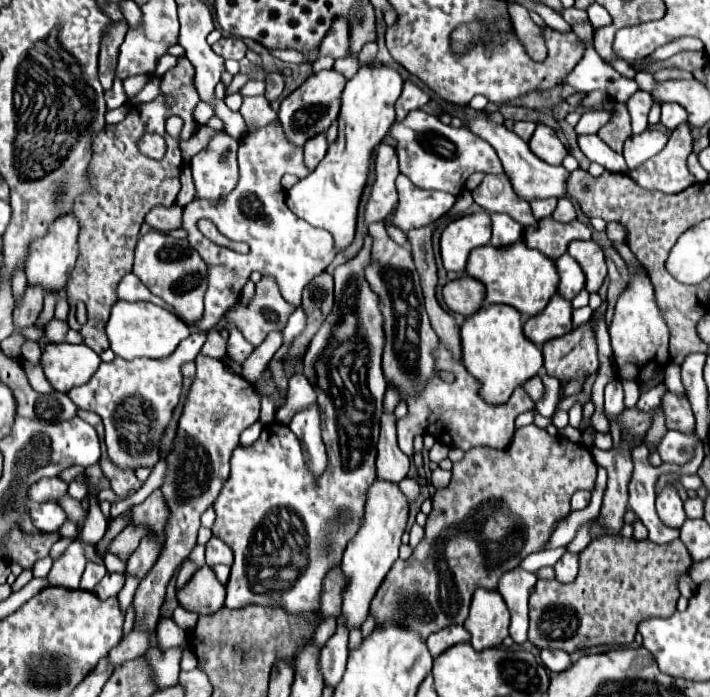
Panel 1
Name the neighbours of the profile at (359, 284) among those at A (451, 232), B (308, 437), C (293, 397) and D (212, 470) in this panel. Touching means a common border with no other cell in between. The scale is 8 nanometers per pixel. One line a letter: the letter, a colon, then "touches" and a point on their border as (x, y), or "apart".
A: apart
B: touches (299, 444)
C: touches (310, 385)
D: touches (228, 474)

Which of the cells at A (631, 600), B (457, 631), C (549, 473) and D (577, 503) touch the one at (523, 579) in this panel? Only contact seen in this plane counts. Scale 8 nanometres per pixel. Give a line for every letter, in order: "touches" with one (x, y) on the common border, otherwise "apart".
A: touches (528, 609)
B: apart
C: touches (504, 573)
D: apart

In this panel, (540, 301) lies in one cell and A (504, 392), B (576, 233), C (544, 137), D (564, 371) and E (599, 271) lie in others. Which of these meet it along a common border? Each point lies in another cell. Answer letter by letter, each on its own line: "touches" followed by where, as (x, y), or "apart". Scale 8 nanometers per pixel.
A: touches (508, 305)
B: touches (537, 249)
C: apart
D: apart
E: apart

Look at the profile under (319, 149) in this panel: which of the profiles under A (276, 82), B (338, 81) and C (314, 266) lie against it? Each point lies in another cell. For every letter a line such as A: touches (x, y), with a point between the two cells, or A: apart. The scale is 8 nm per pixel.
A: apart
B: touches (313, 137)
C: touches (304, 160)

